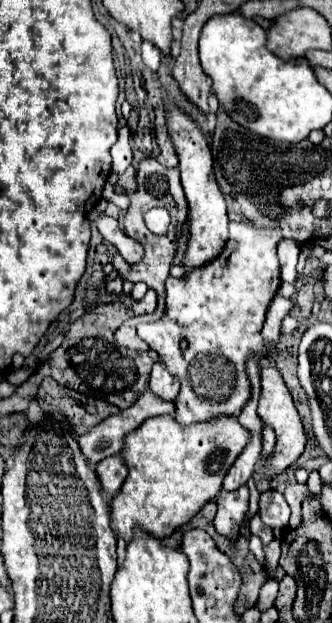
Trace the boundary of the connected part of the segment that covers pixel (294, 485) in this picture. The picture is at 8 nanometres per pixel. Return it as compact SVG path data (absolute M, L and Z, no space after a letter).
M292 480L286 484L286 490L284 490L284 498L286 502L290 504L292 508L292 516L290 516L290 528L296 528L300 524L300 506L302 506L302 500L312 496L308 492L308 488L304 484L298 484L298 482Z

